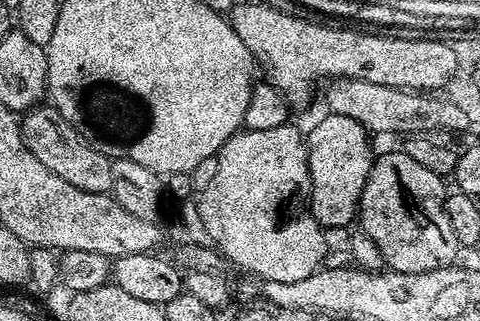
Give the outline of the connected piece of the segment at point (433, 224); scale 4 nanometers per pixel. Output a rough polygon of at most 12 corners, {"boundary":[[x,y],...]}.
{"boundary":[[375,158],[358,225],[394,272],[451,266],[445,178]]}

